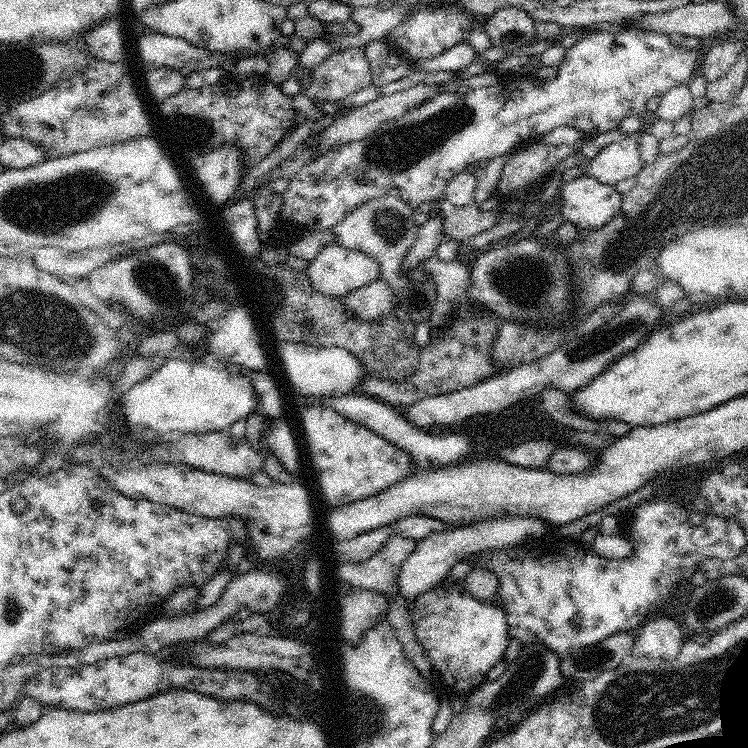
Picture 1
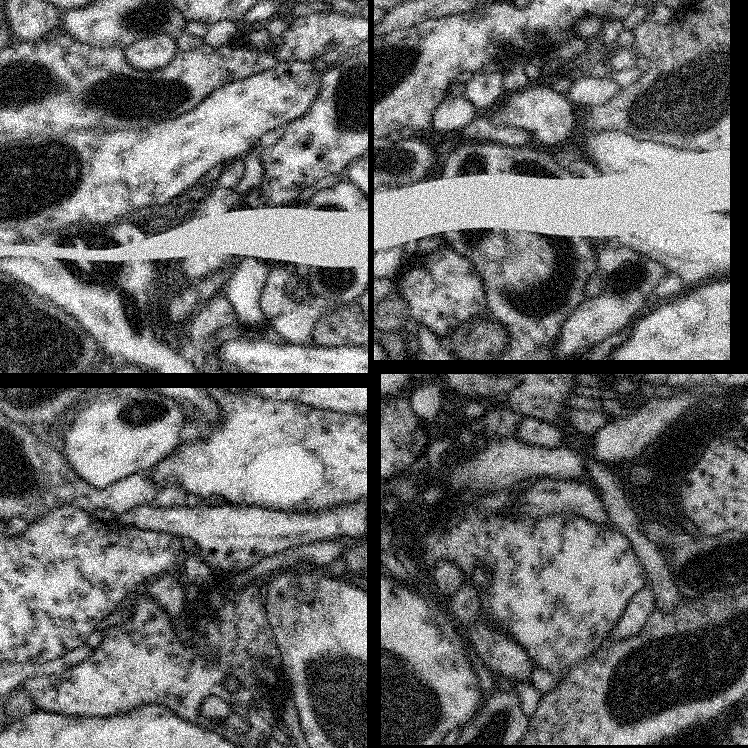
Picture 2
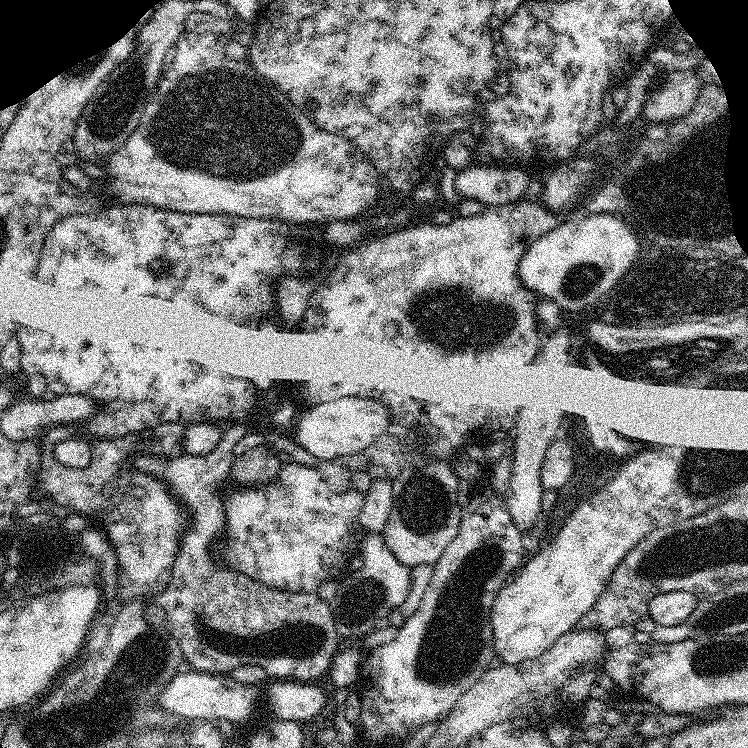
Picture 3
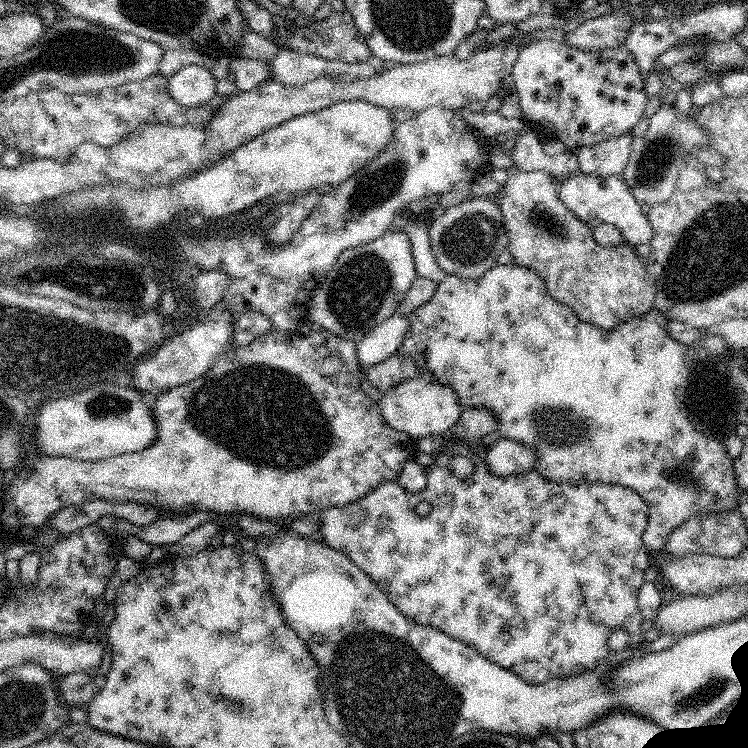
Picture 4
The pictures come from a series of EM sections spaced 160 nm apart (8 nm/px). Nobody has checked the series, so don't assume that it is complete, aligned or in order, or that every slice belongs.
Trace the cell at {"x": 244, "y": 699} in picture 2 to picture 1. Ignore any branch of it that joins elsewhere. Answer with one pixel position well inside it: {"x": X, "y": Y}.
{"x": 113, "y": 683}

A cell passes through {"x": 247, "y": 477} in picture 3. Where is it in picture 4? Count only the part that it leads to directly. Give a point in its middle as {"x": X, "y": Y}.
{"x": 473, "y": 425}

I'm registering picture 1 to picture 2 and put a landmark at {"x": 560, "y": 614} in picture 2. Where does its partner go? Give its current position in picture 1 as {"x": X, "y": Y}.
{"x": 543, "y": 633}

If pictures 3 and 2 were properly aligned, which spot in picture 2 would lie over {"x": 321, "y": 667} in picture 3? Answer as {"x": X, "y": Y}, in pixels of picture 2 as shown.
{"x": 480, "y": 119}

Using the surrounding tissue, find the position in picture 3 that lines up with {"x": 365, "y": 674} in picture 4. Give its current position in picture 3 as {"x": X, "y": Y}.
{"x": 246, "y": 137}

